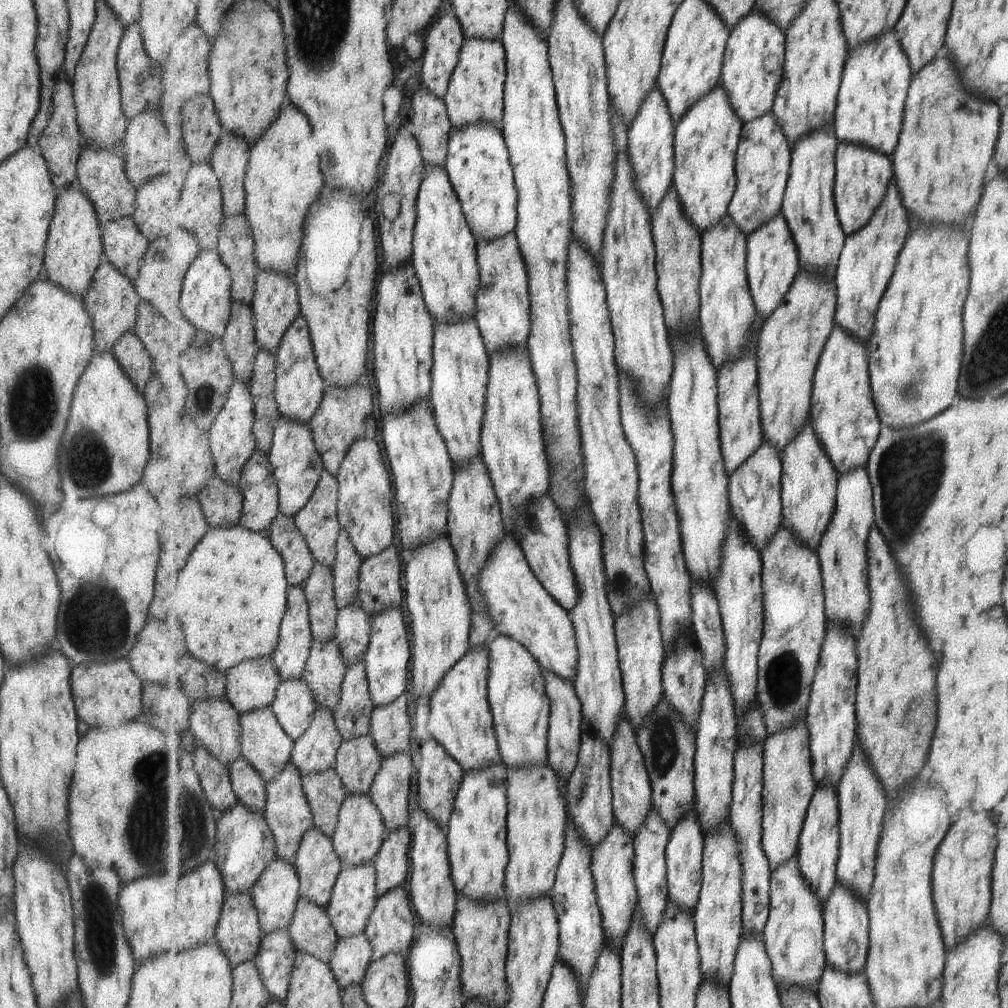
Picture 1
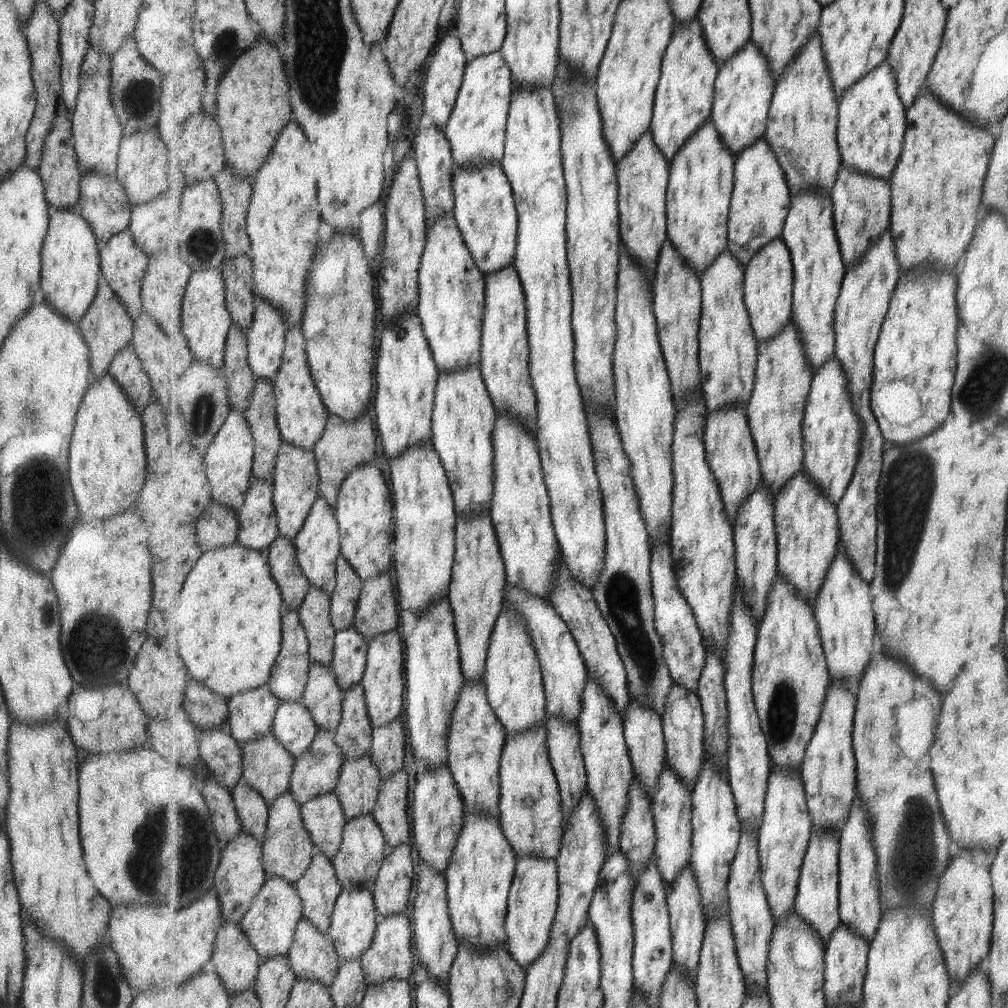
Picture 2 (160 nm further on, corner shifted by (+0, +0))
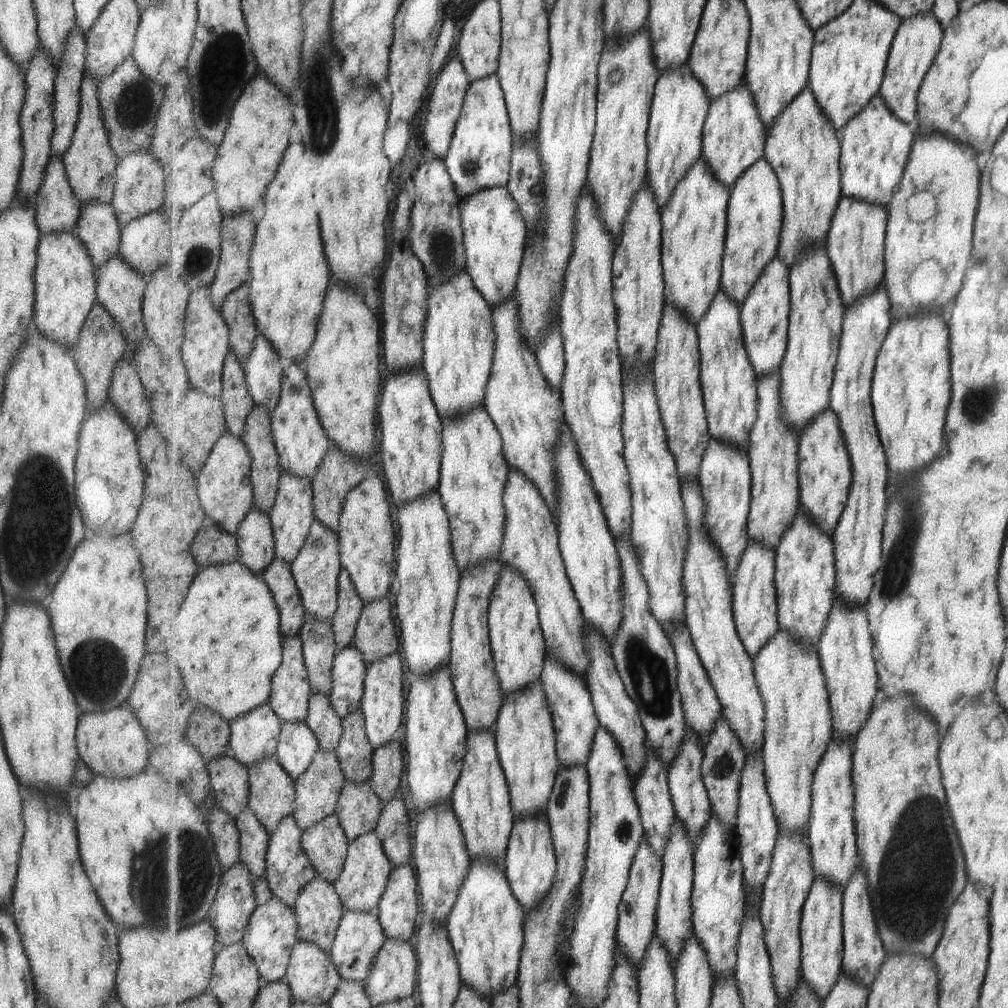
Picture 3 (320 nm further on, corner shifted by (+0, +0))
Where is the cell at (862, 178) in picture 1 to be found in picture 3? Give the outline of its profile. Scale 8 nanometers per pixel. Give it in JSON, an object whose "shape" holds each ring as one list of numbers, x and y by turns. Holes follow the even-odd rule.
{"shape":[[843,197,839,203,825,248,838,280,846,312,863,297,877,293,884,282,888,221,888,211,882,206,847,197]]}

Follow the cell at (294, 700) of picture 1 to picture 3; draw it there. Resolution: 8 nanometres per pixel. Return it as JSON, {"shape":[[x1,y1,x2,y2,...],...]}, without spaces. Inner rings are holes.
{"shape":[[306,721,285,723,278,739,277,759,296,782,320,752,319,739]]}

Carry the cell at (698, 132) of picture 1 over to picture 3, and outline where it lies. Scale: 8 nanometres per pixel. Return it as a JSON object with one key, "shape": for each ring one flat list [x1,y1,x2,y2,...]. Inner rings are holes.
{"shape":[[702,156,678,184,662,214,662,265,666,302,694,325,710,311,722,284,731,189,709,169]]}

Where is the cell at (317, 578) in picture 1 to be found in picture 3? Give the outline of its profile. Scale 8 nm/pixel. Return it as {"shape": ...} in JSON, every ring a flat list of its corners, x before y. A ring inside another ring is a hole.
{"shape":[[307,615,300,637,313,693,330,698,334,690,334,662,338,653,332,623]]}

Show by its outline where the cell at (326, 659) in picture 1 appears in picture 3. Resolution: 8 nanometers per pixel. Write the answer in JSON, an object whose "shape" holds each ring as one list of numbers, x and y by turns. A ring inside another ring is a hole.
{"shape":[[313,693,306,723,314,730,321,750,335,753,342,744,342,721,328,696]]}

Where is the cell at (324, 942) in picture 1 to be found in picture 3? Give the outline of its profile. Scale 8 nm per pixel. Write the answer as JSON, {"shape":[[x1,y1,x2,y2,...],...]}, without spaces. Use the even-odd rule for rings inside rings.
{"shape":[[301,940,294,946,285,982,291,987,295,1002,310,1005,329,1005,335,993,338,992,342,979,332,957,326,951,321,950,319,946]]}

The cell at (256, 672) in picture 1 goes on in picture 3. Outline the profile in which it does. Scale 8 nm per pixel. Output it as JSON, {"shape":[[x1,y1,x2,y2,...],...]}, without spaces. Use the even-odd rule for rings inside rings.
{"shape":[[267,702,248,715,230,722,232,732,230,754,249,770,259,761,267,761,278,754,282,718]]}

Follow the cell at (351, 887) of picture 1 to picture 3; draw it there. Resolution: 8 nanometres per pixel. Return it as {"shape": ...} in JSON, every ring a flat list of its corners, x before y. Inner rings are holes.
{"shape":[[345,910,342,924,338,928,334,948,329,955,332,957,332,961,336,964,343,979,349,982,360,982,365,985,372,973,372,964,378,952,386,944,387,939,379,914]]}

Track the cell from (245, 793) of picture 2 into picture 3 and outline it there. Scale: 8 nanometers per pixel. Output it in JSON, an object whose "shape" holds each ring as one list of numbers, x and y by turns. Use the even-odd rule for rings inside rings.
{"shape":[[251,808,239,814,236,822,241,834,240,860,249,869,254,883,257,906,262,907,274,896,266,875,266,858,271,836]]}

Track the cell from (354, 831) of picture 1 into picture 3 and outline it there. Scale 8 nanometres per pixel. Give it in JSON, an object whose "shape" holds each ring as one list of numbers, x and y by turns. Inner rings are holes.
{"shape":[[376,831,364,834,362,837,350,842,346,866,343,869,342,876,334,884,345,910,377,913,379,903,386,893,392,870,393,866,390,858,386,855,382,839,378,837]]}

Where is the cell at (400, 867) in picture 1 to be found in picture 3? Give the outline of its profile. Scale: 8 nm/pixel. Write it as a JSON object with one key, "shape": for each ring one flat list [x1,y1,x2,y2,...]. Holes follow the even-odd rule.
{"shape":[[409,865,393,868,387,890,379,903,384,933,389,939,413,942,415,918,417,918,417,873]]}

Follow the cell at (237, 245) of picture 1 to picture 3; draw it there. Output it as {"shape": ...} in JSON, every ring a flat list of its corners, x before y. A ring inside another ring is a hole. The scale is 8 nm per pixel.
{"shape":[[249,282,227,297,221,313,230,326,230,350,244,364,260,335,252,309]]}

